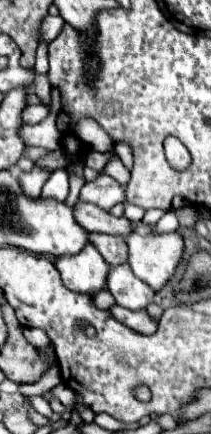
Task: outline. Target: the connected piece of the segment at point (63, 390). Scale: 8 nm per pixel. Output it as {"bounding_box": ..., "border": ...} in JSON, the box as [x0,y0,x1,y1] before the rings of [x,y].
{"bounding_box":[44,383,74,409],"border":[[[60,383],[60,387],[56,387],[56,389],[50,391],[48,395],[44,395],[44,399],[50,399],[52,395],[58,397],[66,409],[72,409],[72,403],[74,403],[74,391],[72,391],[70,387],[66,387],[64,383]]]}

